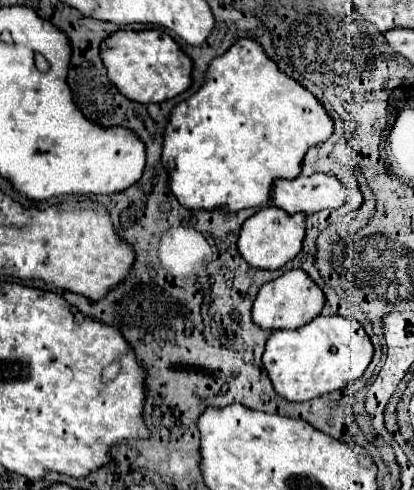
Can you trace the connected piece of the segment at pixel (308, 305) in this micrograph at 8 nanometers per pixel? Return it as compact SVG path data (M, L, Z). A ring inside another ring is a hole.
M292 269L276 277L274 281L262 285L252 307L252 319L262 329L272 329L272 331L294 329L312 321L322 311L324 303L326 303L326 297L322 289L318 289L318 285L302 269Z

